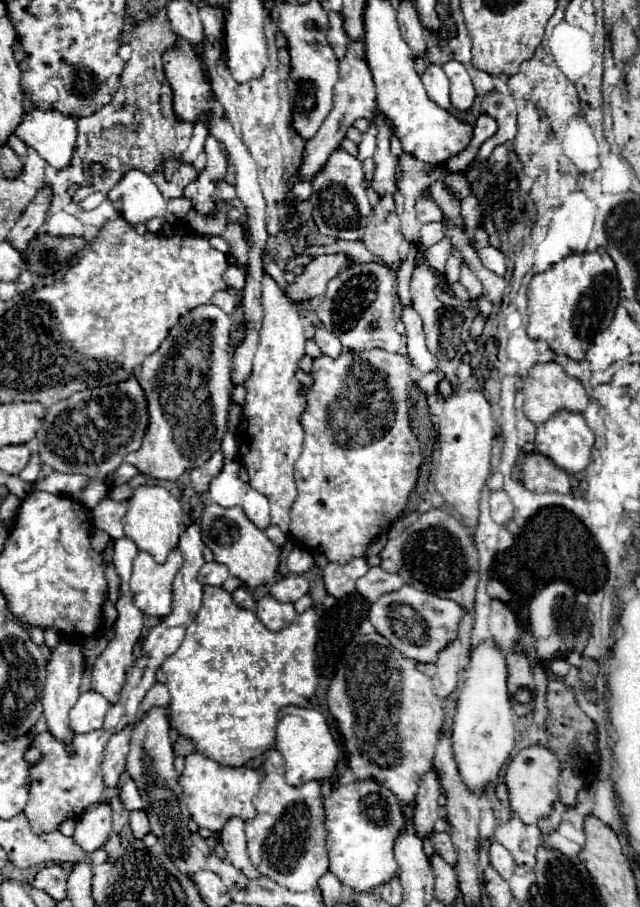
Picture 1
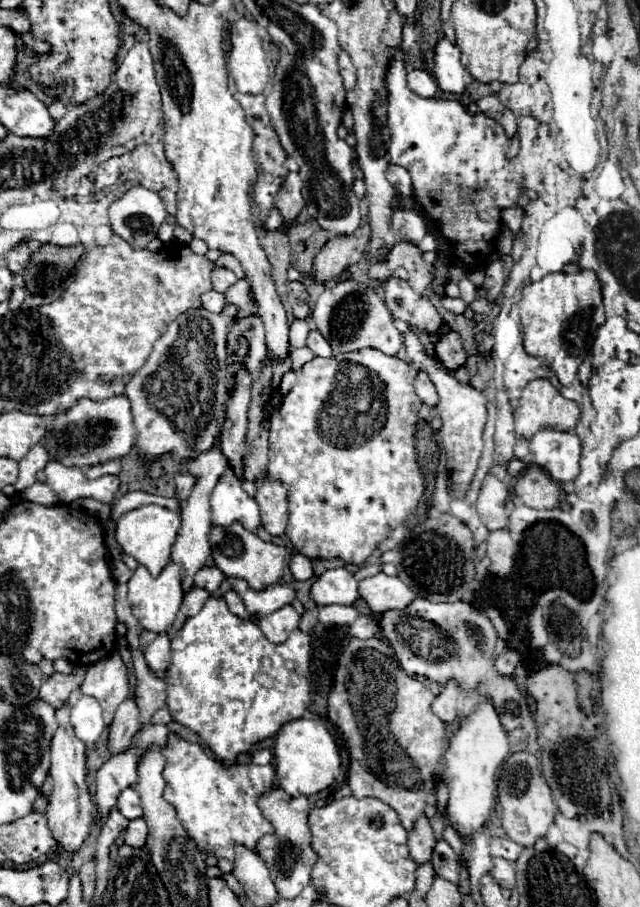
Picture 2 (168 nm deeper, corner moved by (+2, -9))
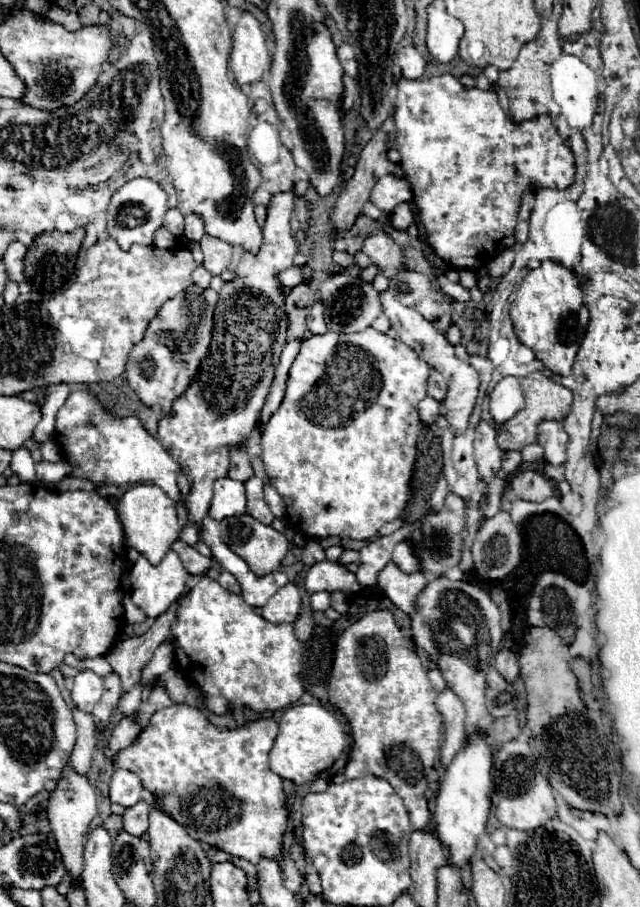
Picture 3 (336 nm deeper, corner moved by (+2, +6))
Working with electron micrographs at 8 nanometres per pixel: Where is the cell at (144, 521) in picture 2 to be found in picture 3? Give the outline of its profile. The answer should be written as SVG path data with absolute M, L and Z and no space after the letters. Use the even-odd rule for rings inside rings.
M154 483L130 487L118 503L118 517L124 527L126 543L144 555L152 565L158 565L172 543L178 539L180 525L176 517L176 503Z

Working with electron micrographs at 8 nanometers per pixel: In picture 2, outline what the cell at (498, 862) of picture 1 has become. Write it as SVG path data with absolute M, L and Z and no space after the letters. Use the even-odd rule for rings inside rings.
M494 858L494 868L492 868L492 876L494 876L494 880L502 886L502 888L514 888L514 884L516 884L516 870L514 870L514 864L512 862L508 862L508 860L504 860L504 858ZM496 864L500 864L502 866L502 870L500 870L500 874L496 874Z

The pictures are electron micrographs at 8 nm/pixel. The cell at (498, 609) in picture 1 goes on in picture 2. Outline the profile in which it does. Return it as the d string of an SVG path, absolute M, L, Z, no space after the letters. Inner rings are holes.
M506 648L506 650L496 658L496 670L498 670L498 674L502 674L502 676L512 676L518 660L520 660L520 658L518 658L518 652L514 652L512 648Z

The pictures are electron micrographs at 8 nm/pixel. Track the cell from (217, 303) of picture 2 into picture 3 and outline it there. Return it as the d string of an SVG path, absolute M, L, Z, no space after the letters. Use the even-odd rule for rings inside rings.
M198 267L198 269L192 273L192 279L194 279L194 283L196 283L198 287L208 289L208 287L210 287L210 279L212 279L212 275L210 275L210 271L206 271L204 267Z

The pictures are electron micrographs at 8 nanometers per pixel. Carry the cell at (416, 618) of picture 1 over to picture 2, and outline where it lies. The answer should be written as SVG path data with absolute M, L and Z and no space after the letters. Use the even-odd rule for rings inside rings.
M416 598L404 610L390 610L380 622L384 636L392 644L400 668L408 674L422 674L440 686L454 680L466 692L486 682L496 660L498 634L484 610L468 602L430 602Z

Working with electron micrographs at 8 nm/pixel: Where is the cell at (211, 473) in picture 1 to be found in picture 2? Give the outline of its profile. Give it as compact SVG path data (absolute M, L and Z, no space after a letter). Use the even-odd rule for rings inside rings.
M176 474L174 480L176 480L176 496L184 502L188 498L192 486L194 486L194 478L188 474Z

